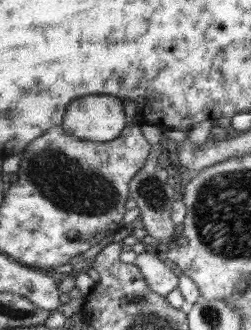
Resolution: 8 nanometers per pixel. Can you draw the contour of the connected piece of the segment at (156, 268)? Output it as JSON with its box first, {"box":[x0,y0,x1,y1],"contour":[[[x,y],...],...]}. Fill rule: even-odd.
{"box":[133,251,178,298],"contour":[[[146,251],[137,255],[133,263],[142,270],[150,289],[161,294],[163,298],[178,287],[178,271],[167,267],[158,253]]]}

